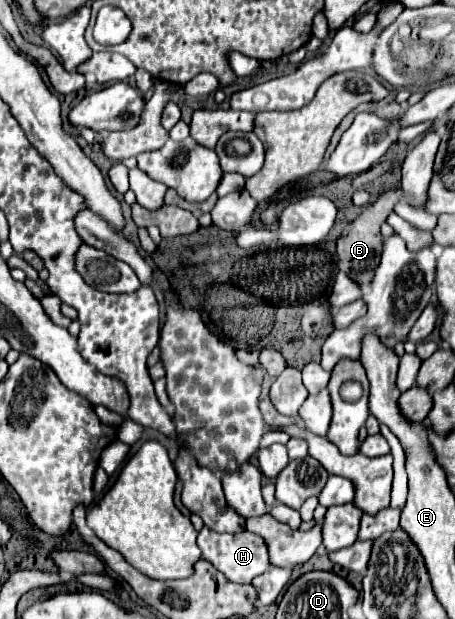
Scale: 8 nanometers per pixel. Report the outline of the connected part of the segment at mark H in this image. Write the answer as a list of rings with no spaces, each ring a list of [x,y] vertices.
[[[204,526],[198,534],[198,546],[202,550],[202,556],[206,560],[210,560],[232,582],[252,582],[256,576],[260,576],[262,572],[266,572],[272,566],[270,558],[268,558],[266,540],[260,538],[260,534],[254,534],[248,530],[242,530],[236,534],[220,534],[220,532]]]

